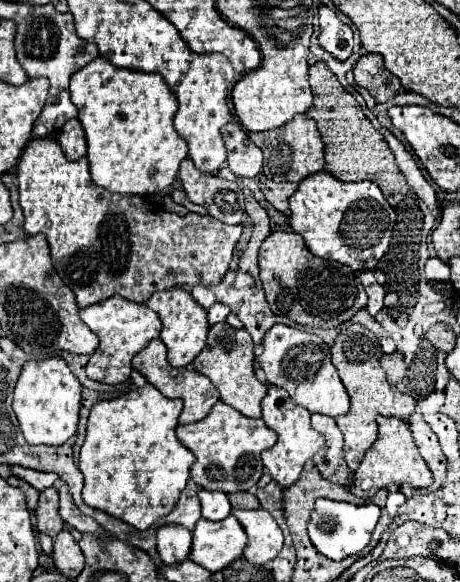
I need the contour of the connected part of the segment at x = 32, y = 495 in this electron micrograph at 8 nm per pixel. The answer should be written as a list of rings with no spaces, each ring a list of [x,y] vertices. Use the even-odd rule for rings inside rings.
[[[18,481],[16,485],[18,485],[18,487],[22,489],[22,493],[26,495],[26,503],[28,503],[28,507],[30,507],[30,511],[34,511],[34,509],[36,509],[36,501],[38,501],[38,491],[36,491],[32,485],[24,483],[24,481]]]

